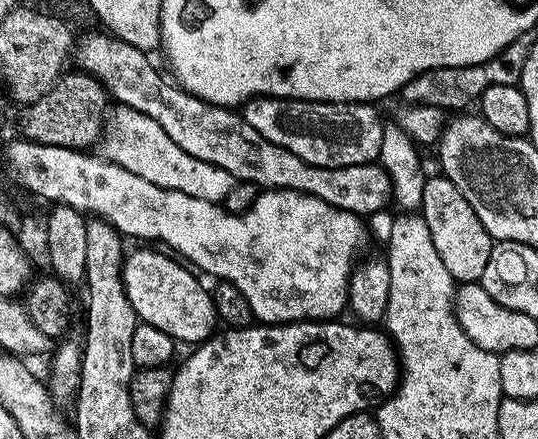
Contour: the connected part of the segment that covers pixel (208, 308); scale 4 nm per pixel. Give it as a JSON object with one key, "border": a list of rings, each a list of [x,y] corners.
{"border":[[[135,252],[126,257],[123,285],[129,302],[142,323],[165,330],[165,334],[172,336],[180,345],[203,345],[217,332],[214,295],[208,289],[207,292],[203,289],[202,282],[198,280],[200,277],[190,267],[167,256],[159,252]]]}

